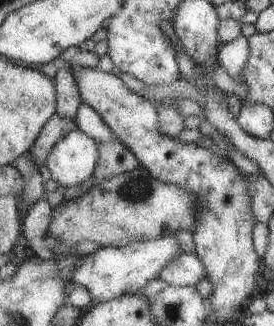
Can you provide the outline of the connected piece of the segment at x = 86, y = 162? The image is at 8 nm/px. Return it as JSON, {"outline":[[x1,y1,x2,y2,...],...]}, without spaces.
{"outline":[[75,130,52,149,47,168,51,178,65,189,95,177,99,160,99,143,88,133]]}

